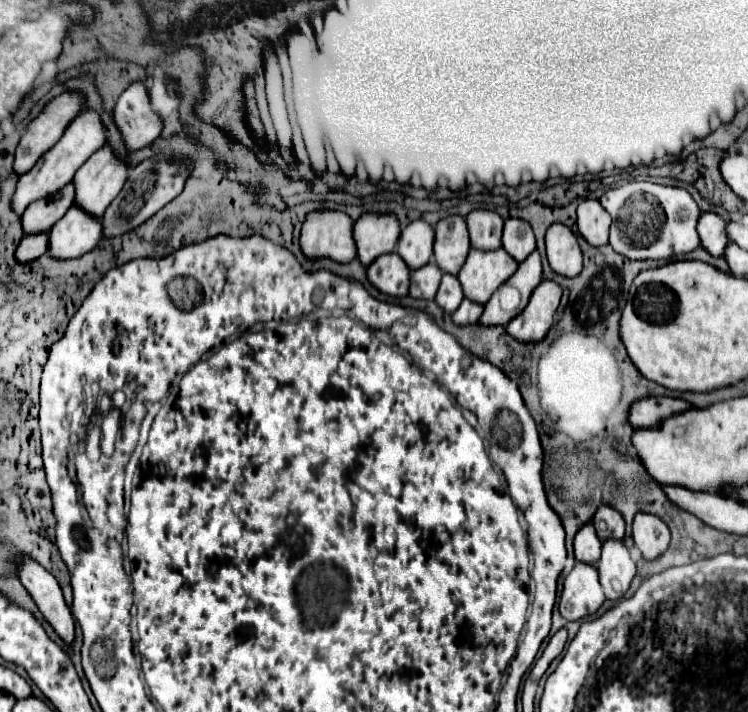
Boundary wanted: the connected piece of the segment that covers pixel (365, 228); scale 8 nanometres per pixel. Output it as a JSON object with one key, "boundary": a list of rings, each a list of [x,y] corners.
{"boundary":[[[366,212],[354,224],[354,240],[358,260],[368,266],[378,256],[394,252],[400,236],[400,220],[396,214]]]}

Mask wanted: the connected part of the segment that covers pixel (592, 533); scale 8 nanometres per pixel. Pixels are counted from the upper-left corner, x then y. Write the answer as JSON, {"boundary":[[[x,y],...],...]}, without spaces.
{"boundary":[[[592,522],[584,524],[574,538],[576,560],[586,564],[596,564],[600,560],[600,546],[602,546],[602,540],[598,538],[594,524]]]}

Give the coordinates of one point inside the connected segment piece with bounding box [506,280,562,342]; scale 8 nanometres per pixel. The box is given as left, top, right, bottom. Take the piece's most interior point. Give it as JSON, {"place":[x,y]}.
{"place":[531,325]}

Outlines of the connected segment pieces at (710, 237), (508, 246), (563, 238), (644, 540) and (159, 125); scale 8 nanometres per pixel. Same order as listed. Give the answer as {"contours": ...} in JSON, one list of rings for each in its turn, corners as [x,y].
{"contours":[[[[704,212],[698,222],[698,234],[702,236],[702,246],[712,256],[722,256],[724,248],[728,244],[728,232],[726,222],[716,212]]],[[[508,218],[504,222],[502,246],[510,256],[514,256],[514,260],[522,262],[536,248],[536,240],[530,224],[520,218]]],[[[552,224],[546,232],[546,256],[556,274],[576,276],[582,270],[582,252],[574,232],[564,224]]],[[[638,512],[634,516],[634,532],[632,532],[634,544],[640,548],[642,556],[646,560],[652,560],[660,556],[668,544],[670,544],[670,528],[654,514]]],[[[132,82],[118,98],[114,120],[124,136],[128,150],[150,144],[164,128],[164,120],[154,112],[150,94],[142,82]]]]}

